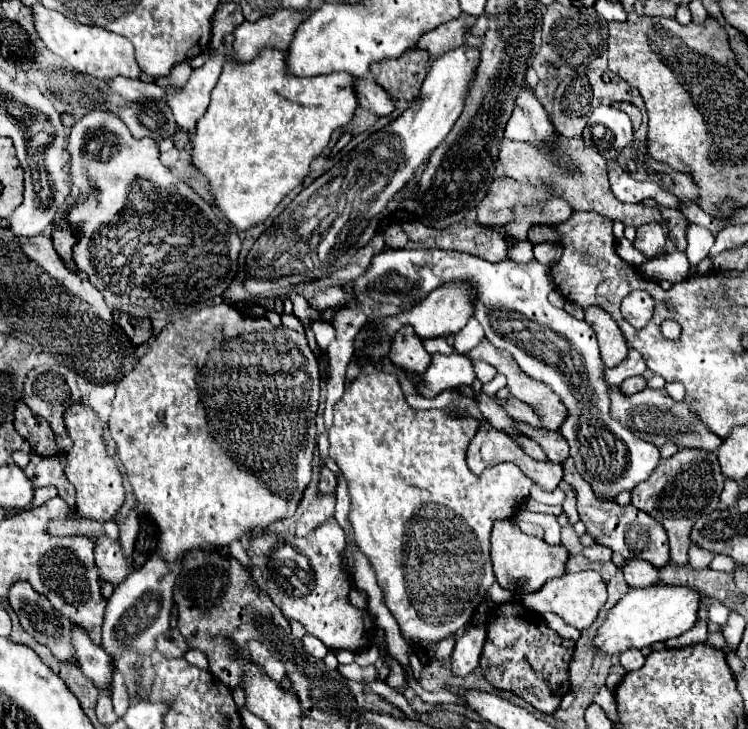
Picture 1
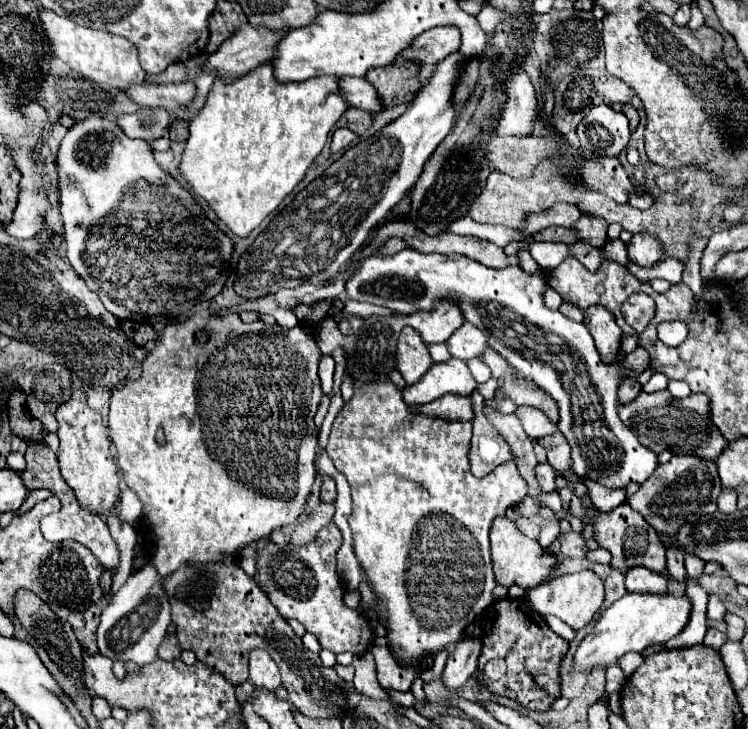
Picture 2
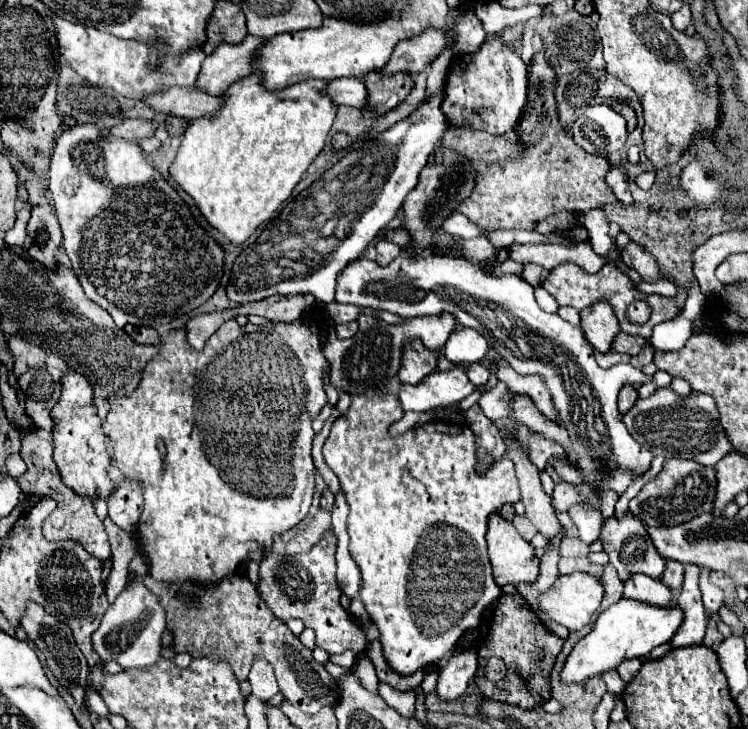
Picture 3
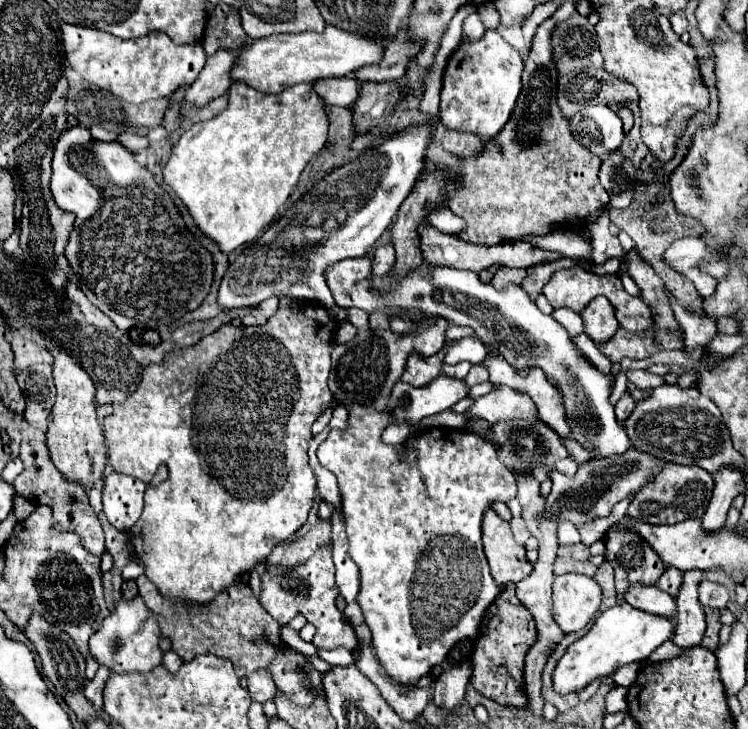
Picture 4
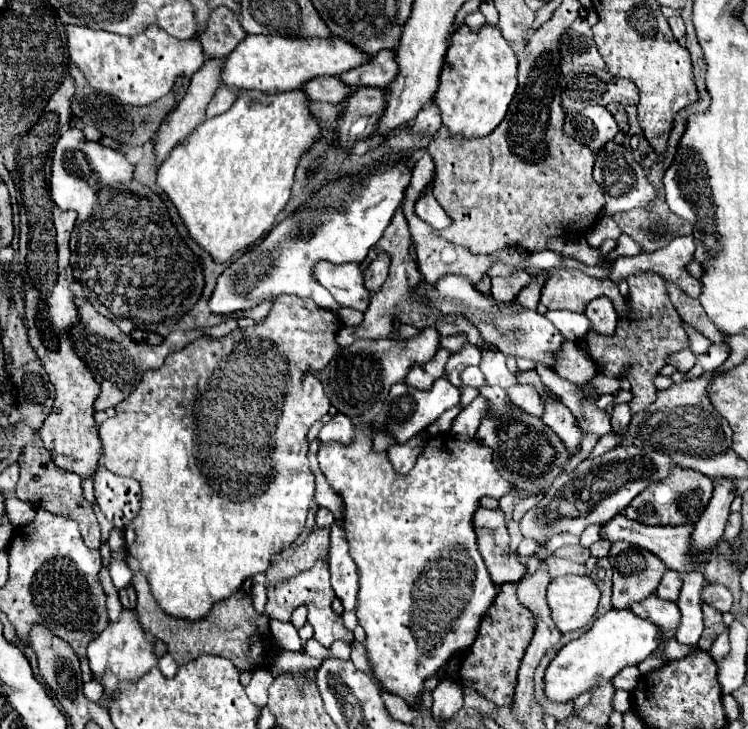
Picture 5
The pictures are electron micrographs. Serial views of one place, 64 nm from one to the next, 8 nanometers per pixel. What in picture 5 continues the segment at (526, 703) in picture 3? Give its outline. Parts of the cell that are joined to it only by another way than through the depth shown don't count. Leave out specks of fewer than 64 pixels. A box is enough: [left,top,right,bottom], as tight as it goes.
[460,584,536,706]

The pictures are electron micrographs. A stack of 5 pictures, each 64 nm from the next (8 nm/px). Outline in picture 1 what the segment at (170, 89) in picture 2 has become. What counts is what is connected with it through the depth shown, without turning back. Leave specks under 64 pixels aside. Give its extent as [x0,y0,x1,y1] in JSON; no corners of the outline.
[110,78,166,102]

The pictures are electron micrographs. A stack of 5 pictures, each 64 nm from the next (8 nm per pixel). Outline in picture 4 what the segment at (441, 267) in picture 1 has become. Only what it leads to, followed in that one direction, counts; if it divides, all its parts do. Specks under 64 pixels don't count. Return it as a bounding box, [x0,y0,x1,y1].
[326,258,662,460]

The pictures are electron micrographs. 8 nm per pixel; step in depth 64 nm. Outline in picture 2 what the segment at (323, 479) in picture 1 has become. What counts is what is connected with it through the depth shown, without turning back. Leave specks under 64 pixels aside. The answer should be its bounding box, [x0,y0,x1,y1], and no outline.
[320,476,336,502]

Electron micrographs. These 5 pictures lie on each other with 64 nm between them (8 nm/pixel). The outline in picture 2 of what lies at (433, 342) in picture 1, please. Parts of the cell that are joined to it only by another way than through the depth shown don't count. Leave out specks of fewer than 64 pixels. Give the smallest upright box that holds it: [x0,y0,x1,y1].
[428,342,450,362]

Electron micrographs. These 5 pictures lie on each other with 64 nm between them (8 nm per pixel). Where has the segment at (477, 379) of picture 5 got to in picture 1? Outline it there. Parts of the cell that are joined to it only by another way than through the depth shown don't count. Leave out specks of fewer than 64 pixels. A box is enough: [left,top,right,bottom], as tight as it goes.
[474,362,498,384]

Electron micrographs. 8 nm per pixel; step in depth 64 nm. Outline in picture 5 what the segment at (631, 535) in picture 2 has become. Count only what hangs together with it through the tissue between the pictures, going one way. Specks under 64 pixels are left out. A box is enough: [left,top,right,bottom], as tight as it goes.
[608,542,666,610]

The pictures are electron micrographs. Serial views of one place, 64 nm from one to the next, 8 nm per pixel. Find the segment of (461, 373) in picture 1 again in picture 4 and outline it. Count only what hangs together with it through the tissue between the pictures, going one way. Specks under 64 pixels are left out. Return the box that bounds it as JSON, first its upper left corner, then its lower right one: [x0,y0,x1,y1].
[386,374,470,424]

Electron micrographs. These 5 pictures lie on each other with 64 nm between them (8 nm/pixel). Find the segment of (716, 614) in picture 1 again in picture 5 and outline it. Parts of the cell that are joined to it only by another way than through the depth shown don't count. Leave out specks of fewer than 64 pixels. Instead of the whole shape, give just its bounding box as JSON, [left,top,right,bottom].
[702,584,732,612]

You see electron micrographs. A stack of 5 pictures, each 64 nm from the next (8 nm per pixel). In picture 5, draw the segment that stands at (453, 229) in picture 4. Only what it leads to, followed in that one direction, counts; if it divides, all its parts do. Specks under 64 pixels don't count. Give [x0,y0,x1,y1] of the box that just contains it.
[414,192,450,230]

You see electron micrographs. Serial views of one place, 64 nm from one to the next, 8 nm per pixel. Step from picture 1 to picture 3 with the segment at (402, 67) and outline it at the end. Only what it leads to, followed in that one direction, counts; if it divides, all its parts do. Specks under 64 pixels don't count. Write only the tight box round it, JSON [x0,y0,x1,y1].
[364,72,414,116]

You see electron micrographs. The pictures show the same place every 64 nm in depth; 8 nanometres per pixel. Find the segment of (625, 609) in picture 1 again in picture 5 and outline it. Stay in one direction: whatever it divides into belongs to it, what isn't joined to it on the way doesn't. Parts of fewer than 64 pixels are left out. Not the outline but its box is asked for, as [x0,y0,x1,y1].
[546,610,662,702]

